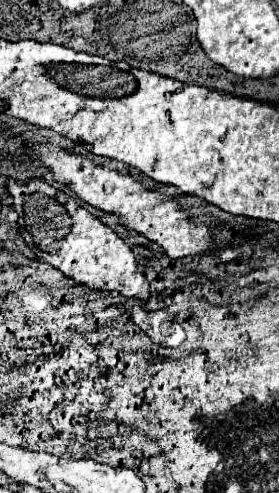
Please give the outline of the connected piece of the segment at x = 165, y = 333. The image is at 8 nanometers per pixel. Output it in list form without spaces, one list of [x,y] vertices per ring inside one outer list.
[[[139,304],[133,306],[131,312],[133,322],[151,338],[153,344],[163,348],[177,348],[187,338],[181,324],[175,320],[173,314],[159,310],[159,312],[147,312]]]

